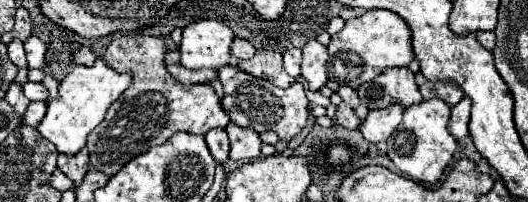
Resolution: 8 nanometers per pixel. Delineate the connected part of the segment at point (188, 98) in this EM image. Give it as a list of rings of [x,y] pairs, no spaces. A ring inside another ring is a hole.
[[[136,34],[114,38],[102,56],[102,60],[112,70],[132,74],[132,84],[128,90],[108,108],[106,118],[102,124],[98,124],[98,128],[94,128],[94,132],[90,132],[86,142],[90,152],[90,166],[108,178],[112,178],[132,158],[164,144],[176,132],[206,134],[214,128],[226,128],[230,122],[226,112],[222,112],[220,98],[208,84],[184,86],[166,74],[166,66],[162,66],[164,52],[164,38]],[[160,94],[164,98],[160,98]]]

